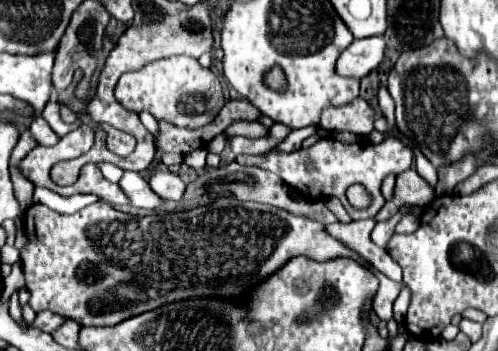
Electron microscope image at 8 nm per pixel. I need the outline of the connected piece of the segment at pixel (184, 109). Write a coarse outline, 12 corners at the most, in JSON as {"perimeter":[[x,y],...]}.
{"perimeter":[[172,56],[116,84],[130,112],[180,128],[222,108],[216,76]]}

